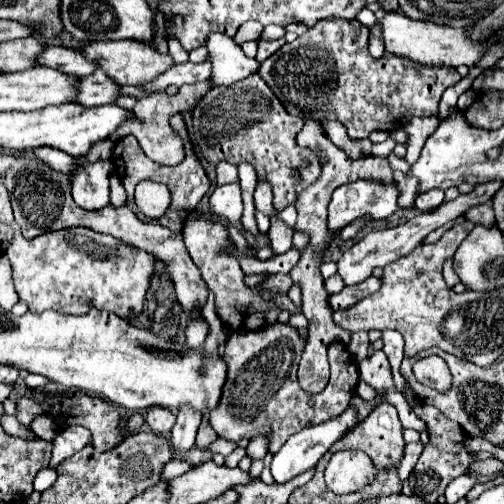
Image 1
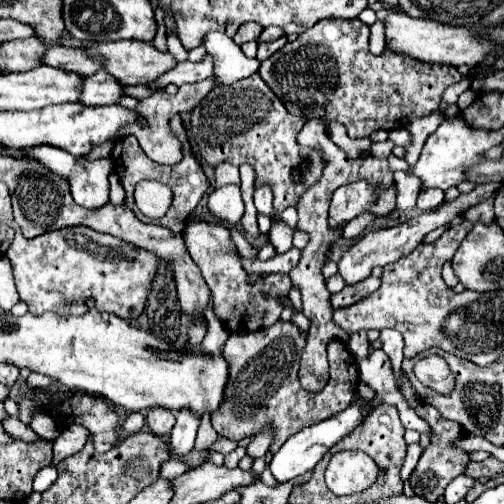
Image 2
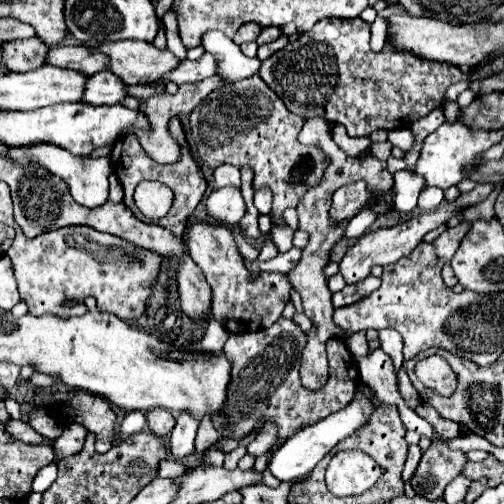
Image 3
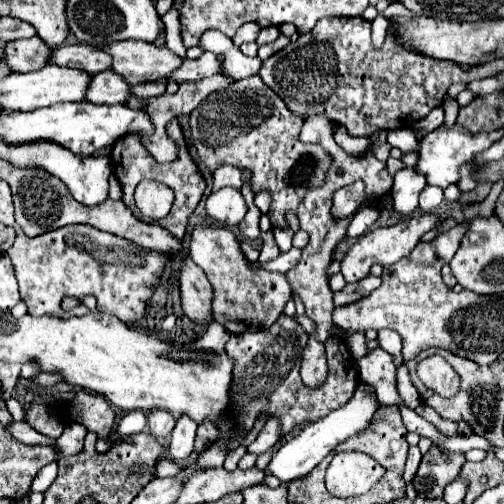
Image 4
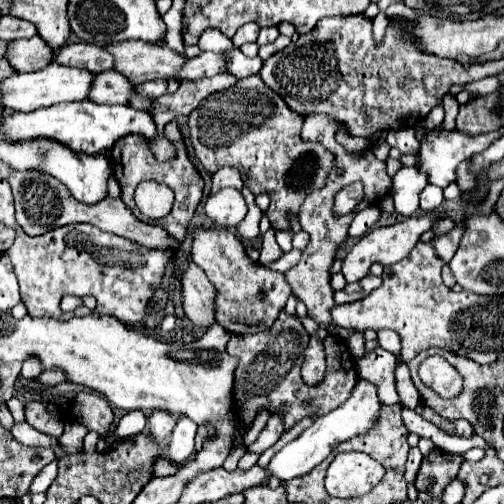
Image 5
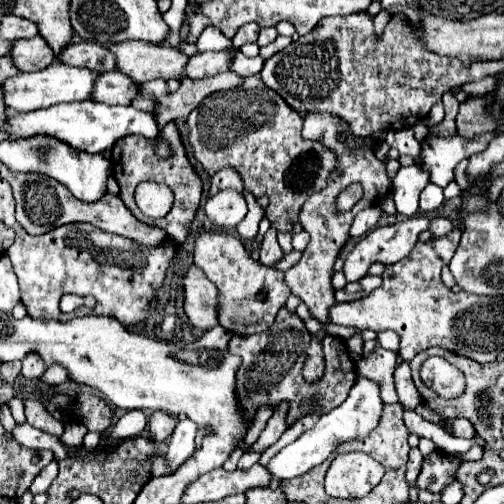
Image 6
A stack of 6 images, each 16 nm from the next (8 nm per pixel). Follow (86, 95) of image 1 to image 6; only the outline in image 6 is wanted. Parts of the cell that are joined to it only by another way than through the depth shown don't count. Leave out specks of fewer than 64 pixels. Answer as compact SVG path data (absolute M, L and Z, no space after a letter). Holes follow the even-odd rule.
M116 70L100 74L100 80L96 82L96 96L92 100L100 100L104 104L130 104L136 96L140 96L140 86Z

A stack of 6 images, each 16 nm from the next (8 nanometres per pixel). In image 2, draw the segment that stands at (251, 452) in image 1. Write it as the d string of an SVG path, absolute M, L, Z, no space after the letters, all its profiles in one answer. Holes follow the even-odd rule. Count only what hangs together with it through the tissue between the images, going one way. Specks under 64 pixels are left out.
M268 424L250 444L248 444L248 454L252 456L252 458L260 458L260 456L264 456L268 450L270 450L270 446L272 446L272 440L274 440L274 426L272 424Z

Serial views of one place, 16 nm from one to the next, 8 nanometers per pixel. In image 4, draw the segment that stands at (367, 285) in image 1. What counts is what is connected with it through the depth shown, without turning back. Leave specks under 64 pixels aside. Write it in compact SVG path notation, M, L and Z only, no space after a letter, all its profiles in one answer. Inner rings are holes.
M368 274L364 280L354 282L354 284L346 284L340 292L334 294L334 306L342 306L342 304L352 304L356 300L362 300L364 296L368 296L372 290L376 290L382 284L380 278Z

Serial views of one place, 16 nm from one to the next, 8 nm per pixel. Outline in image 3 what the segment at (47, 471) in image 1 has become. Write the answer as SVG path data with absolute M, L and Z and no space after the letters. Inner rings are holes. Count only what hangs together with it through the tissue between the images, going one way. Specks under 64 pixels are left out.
M48 464L44 466L36 478L34 478L34 484L32 484L32 492L46 492L50 488L50 484L56 480L56 464Z

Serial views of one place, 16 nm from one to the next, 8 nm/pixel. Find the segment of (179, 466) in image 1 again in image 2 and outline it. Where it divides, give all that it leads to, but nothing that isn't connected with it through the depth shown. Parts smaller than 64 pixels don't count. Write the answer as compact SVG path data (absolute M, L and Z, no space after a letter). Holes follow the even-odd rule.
M166 460L162 466L160 466L160 478L178 478L178 476L182 476L186 470L188 470L190 466L188 464L184 464L184 462L180 462L180 460Z

